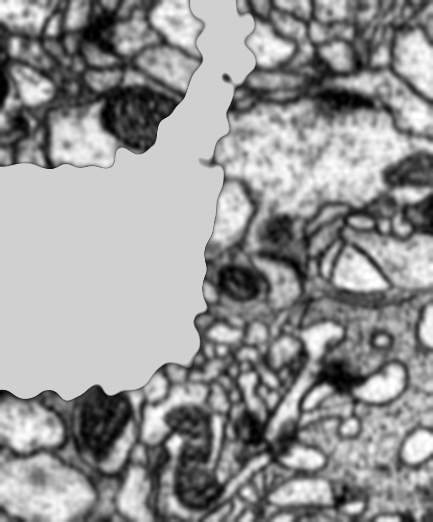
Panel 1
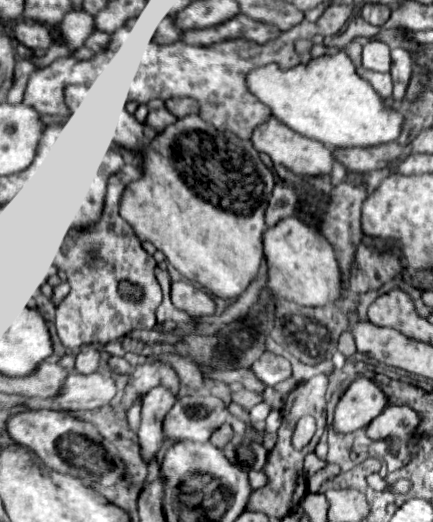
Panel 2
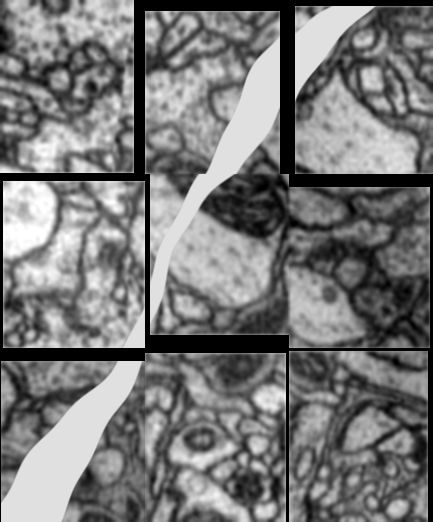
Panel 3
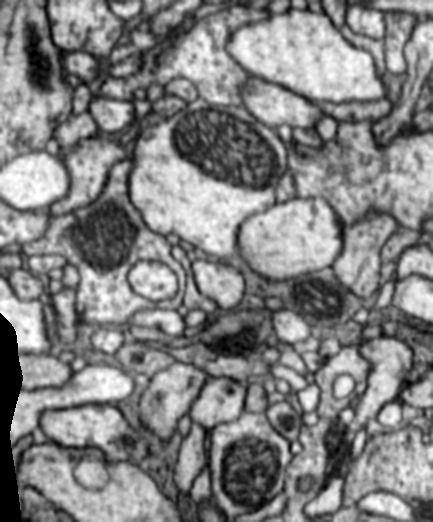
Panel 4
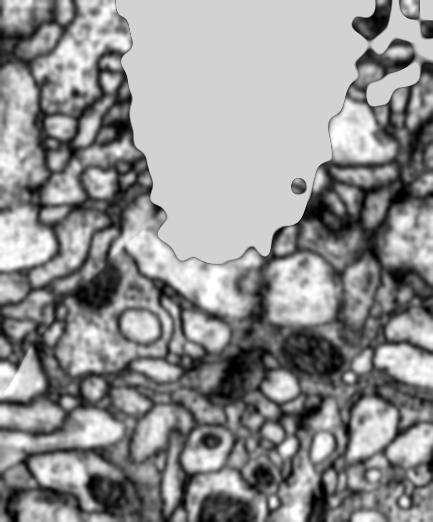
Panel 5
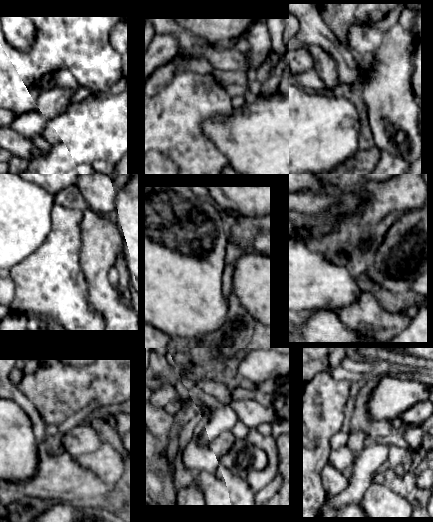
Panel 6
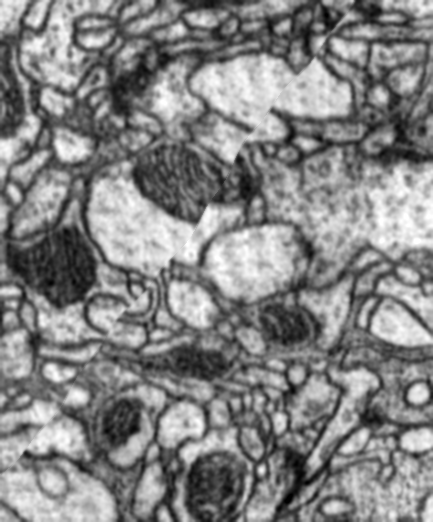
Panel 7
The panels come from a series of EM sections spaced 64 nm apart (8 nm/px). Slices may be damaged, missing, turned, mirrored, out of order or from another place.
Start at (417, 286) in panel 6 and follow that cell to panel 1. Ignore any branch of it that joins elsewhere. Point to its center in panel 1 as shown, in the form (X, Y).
(359, 221)

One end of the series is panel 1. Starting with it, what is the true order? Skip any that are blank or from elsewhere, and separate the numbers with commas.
1, 7, 4, 5, 2, 3, 6

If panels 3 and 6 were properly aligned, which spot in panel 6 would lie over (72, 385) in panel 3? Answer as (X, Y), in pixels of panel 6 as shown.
(81, 409)

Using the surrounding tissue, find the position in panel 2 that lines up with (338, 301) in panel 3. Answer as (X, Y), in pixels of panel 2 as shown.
(330, 257)

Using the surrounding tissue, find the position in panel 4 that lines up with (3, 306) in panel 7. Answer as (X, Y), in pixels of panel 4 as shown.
(47, 275)

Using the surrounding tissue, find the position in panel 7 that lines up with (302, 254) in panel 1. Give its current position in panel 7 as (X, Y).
(344, 302)

